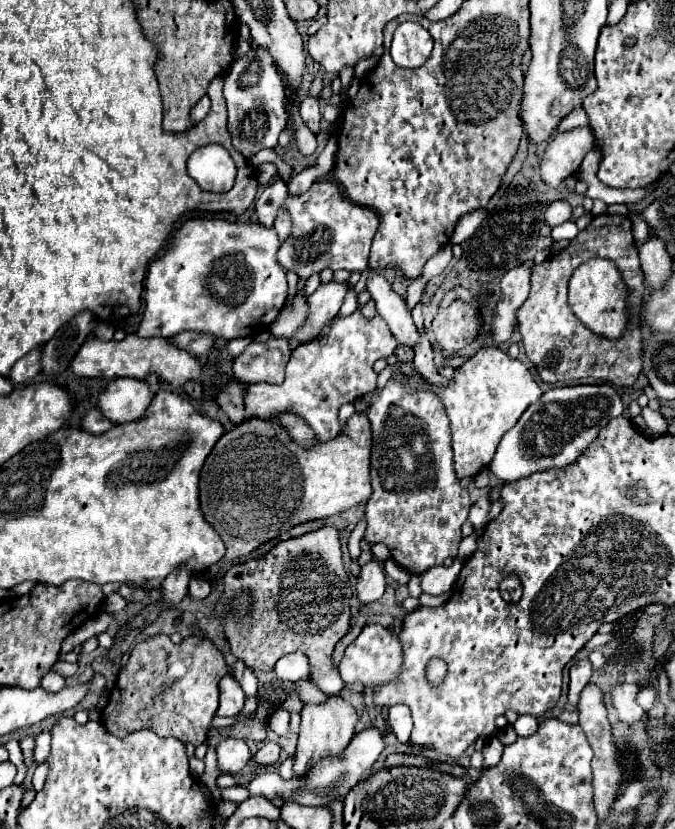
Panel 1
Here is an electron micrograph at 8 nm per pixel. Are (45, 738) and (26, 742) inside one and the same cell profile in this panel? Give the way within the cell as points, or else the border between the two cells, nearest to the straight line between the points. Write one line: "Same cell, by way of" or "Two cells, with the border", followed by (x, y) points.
Two cells, with the border (34, 736), (35, 746), (32, 756), (34, 764)

